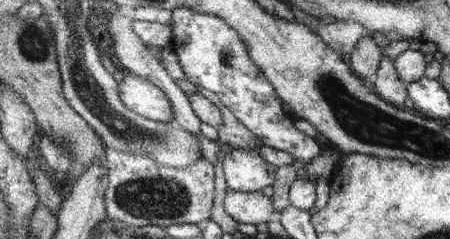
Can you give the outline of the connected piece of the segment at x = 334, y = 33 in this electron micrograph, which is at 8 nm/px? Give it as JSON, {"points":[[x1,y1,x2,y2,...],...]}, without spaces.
{"points":[[336,20,335,23,324,25,323,28,317,31,317,34,325,40,325,43,330,44,335,51,343,51,343,53,351,53,357,43,367,37,369,32,361,23,355,20]]}

